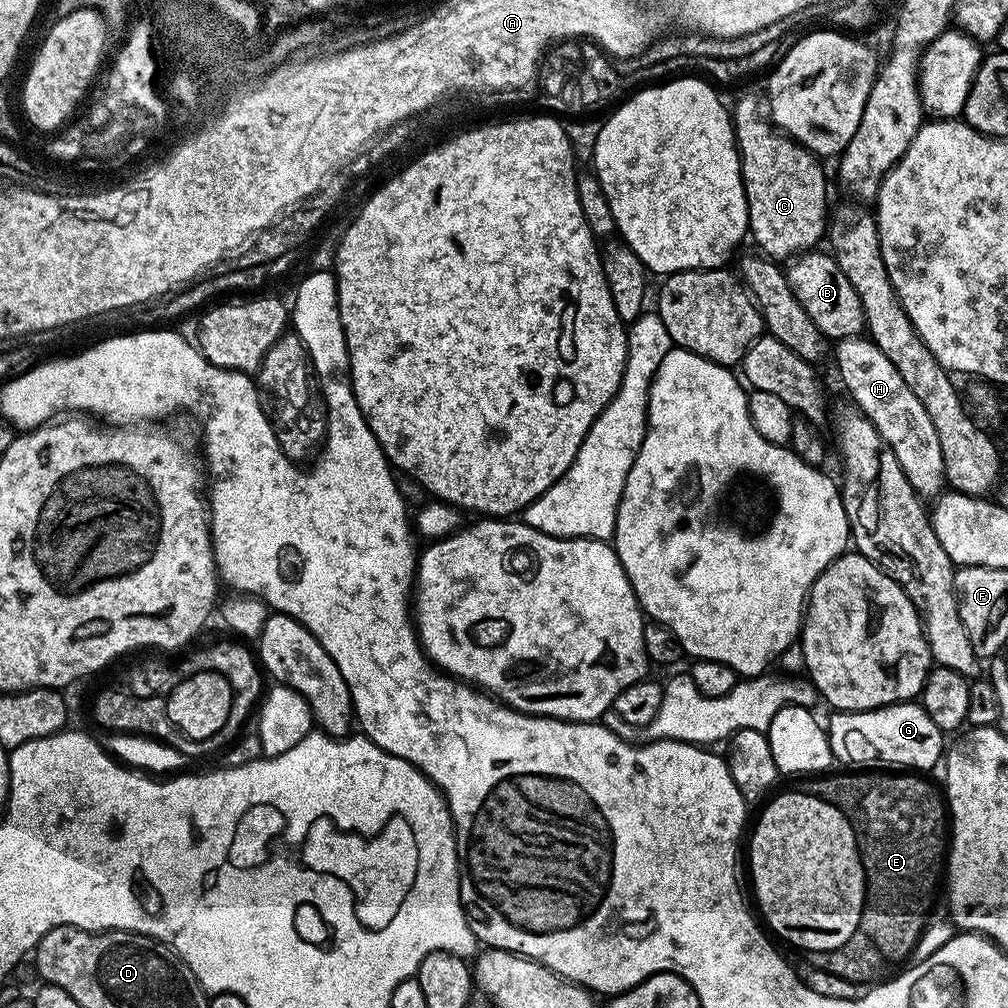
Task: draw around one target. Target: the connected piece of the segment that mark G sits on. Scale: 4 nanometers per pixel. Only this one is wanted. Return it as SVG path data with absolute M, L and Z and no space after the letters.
M897 702L865 712L836 710L831 715L826 720L826 731L832 759L837 765L859 766L864 770L891 766L896 770L915 770L920 774L928 774L936 763L941 763L945 755L946 734L934 726L934 718L926 714L924 705L919 702Z

